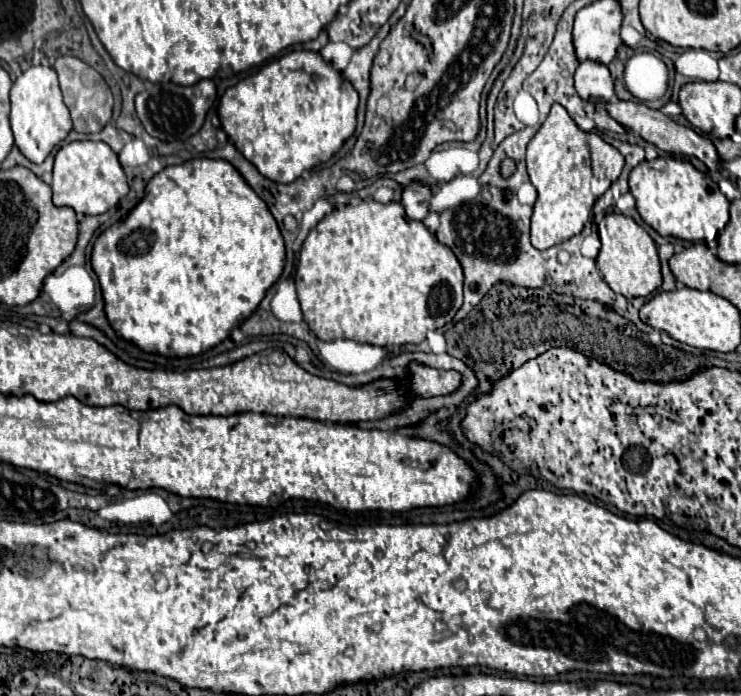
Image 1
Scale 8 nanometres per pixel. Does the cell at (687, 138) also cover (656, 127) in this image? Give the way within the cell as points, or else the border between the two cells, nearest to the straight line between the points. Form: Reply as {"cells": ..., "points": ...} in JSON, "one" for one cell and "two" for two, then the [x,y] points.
{"cells":"one","points":[[672,138]]}

